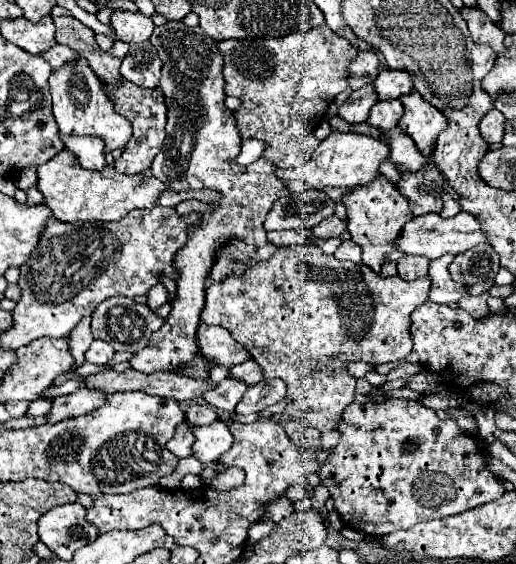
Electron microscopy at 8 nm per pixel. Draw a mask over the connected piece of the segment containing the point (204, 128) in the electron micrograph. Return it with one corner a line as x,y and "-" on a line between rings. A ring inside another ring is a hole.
168,21
160,27
154,29
154,35
150,37
150,43
156,47
160,59
162,59
162,77
160,77
160,89
164,93
164,103
168,107
168,121
166,121
166,139
164,139
164,147
160,149
160,153
154,157
152,163
152,175
158,175
158,179
162,179
172,191
184,191
184,189
198,189
198,187
208,187
208,189
218,189
224,197
222,201
214,203
216,211
212,215
202,215
202,221
190,229
190,241
182,247
182,251
178,251
178,261
174,263
174,267
178,265
178,295
172,301
172,311
168,315
168,319
164,321
164,325
150,337
150,343
134,353
132,361
130,361
132,369
150,374
156,371
173,372
178,365
190,361
194,357
194,353
198,351
196,345
196,329
200,323
200,313
204,307
204,295
206,295
206,271
210,271
210,263
214,261
214,251
226,243
232,237
244,239
246,243
254,243
254,245
262,245
266,243
266,229
264,229
264,221
272,209
272,205
280,199
288,195
286,185
274,175
274,163
250,163
250,165
234,165
228,163
230,159
234,159
240,151
240,131
236,127
234,121
234,113
226,107
224,99
224,59
222,53
218,51
216,39
212,39
210,35
206,35
206,31
202,31
200,25
196,27
186,27
182,21

